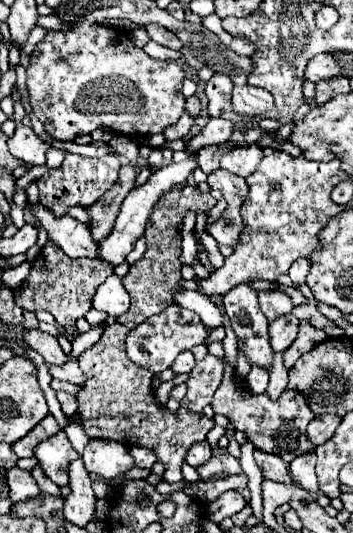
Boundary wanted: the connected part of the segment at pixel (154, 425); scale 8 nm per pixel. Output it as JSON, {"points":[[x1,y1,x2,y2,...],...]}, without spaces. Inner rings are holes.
{"points":[[113,324,103,330,97,344,85,350,79,358,79,366,85,374,81,390,75,394,77,412,73,418,83,426,89,438,111,438,129,446,145,446,157,452,157,458,165,464,165,480,181,480,181,464,193,442,205,440,205,434,215,426,205,414,195,414,189,408,179,408,177,412,167,410,155,398,151,388,153,374,139,364,131,364,125,356,125,336,129,330,121,324]]}

